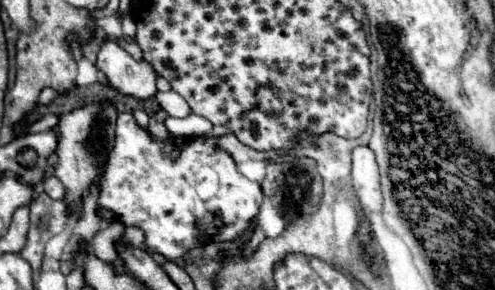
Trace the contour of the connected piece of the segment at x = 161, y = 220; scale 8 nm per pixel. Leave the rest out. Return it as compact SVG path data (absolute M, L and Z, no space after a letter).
M122 112L116 122L116 146L98 184L98 204L100 208L110 210L124 226L140 228L146 238L146 252L158 252L170 262L182 262L184 268L186 254L200 248L210 238L216 242L232 242L240 238L248 230L252 218L258 214L264 194L258 182L252 182L238 172L234 158L218 146L214 136L204 134L190 138L188 144L182 146L178 158L170 156L174 148L174 142L152 138L148 130L136 124L130 112Z

